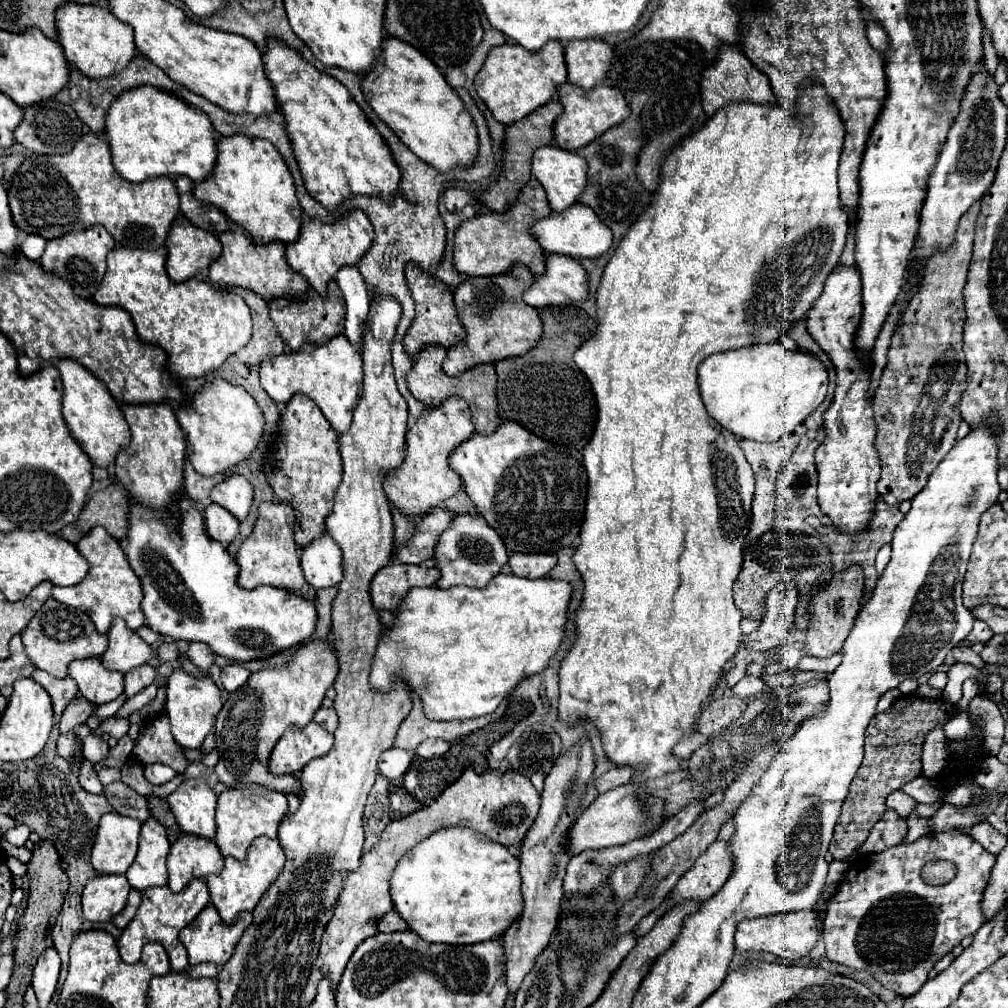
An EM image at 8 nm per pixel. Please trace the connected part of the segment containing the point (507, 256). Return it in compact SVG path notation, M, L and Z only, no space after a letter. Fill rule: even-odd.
M535 181L529 183L517 193L517 201L511 209L503 213L477 213L473 219L465 219L455 229L455 249L453 249L453 265L461 275L467 277L487 277L501 275L513 263L523 263L531 273L543 273L543 249L531 235L531 225L537 219L543 219L551 213L551 207L545 199L545 189ZM507 217L507 219L495 219Z

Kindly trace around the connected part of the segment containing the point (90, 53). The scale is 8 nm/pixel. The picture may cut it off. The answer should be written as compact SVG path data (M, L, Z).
M69 1L55 9L55 23L57 43L63 47L67 61L91 79L119 73L137 53L133 43L133 29L127 23L121 23L101 5L81 5Z

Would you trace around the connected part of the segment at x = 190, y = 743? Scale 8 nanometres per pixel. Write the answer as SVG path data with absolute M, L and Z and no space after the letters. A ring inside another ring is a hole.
M175 669L167 679L167 715L171 721L171 733L181 747L199 749L205 735L213 729L215 717L221 711L221 691L211 677L195 677L183 669Z

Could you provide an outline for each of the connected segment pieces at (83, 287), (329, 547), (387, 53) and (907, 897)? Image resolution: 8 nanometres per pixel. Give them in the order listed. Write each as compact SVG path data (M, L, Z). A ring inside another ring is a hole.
M89 227L87 231L73 231L63 237L47 241L47 247L45 247L39 263L43 265L45 271L53 271L53 273L61 275L75 289L75 293L79 297L91 299L93 293L97 291L97 287L101 285L101 279L107 269L105 257L113 247L115 247L115 241L103 227Z
M323 533L323 537L301 549L301 569L307 583L315 589L337 587L341 583L341 549L329 533Z
M391 37L383 39L383 63L379 63L379 67L375 67L375 71L371 71L367 79L361 79L361 91L367 103L371 105L371 109L375 111L375 115L379 115L379 119L387 127L391 127L391 131L395 131L395 135L419 159L433 165L437 171L449 171L453 167L467 167L471 159L475 157L477 147L479 147L477 131L463 101L447 85L441 71L425 55L415 51L415 47L411 47L409 43L403 43L401 39L391 39Z
M955 829L923 835L909 845L897 845L879 855L859 855L851 861L845 879L839 883L837 893L827 903L823 919L823 941L829 961L867 971L897 995L913 995L925 985L931 967L943 955L953 951L953 947L957 947L963 937L975 935L977 929L985 923L981 901L987 879L991 879L993 865L995 855L985 851L969 835ZM937 859L953 861L957 867L957 875L949 883L933 887L923 883L921 869L925 863Z

